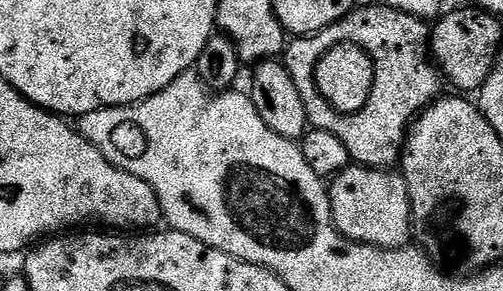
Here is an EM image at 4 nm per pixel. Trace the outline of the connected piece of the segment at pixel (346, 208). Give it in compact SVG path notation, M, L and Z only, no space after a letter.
M350 163L328 182L327 188L333 222L342 235L361 245L375 245L378 249L399 249L410 244L413 212L405 179L400 172Z

